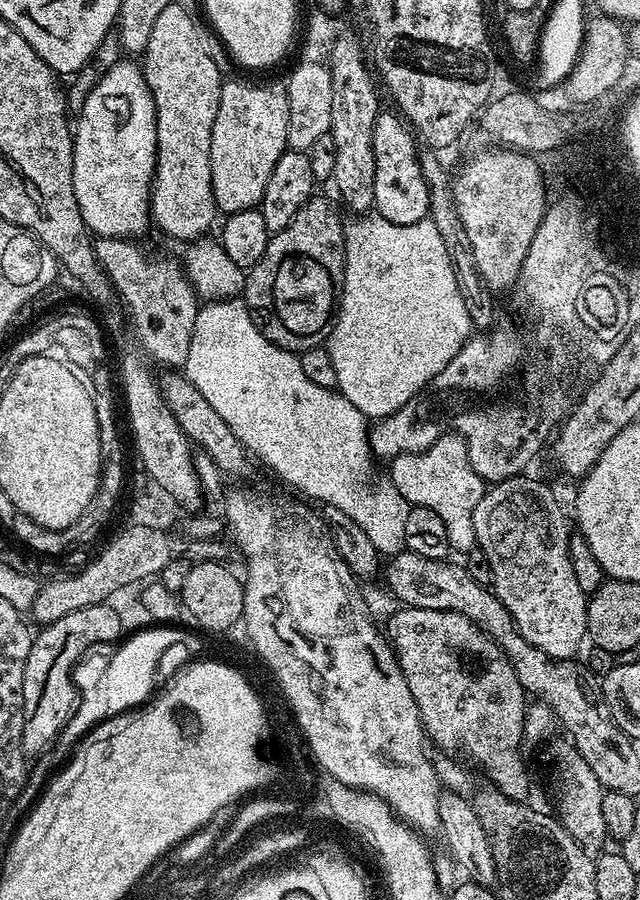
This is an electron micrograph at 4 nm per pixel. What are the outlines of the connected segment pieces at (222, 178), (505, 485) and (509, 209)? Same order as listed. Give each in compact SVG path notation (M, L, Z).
M228 79L221 83L218 118L214 118L214 130L210 134L210 182L214 202L221 213L241 212L259 205L262 194L266 194L266 182L270 182L274 162L278 162L288 148L286 126L289 122L288 89L283 83L243 84L240 80Z
M528 474L512 476L501 484L491 485L485 491L482 502L474 506L474 534L476 547L486 554L486 562L492 571L493 592L510 610L510 618L518 626L522 638L538 650L542 650L553 660L570 660L577 654L580 643L585 643L588 635L588 596L578 586L574 578L574 566L570 562L570 520L564 517L560 500L540 480L531 480Z
M494 147L496 148L490 149L489 152L478 153L460 173L455 173L452 192L458 216L465 227L466 238L470 238L472 257L476 269L480 271L480 279L489 289L497 290L496 288L508 288L511 284L513 287L519 281L526 250L530 250L534 230L538 230L542 222L544 212L550 203L550 196L544 193L541 165L531 155L511 147Z

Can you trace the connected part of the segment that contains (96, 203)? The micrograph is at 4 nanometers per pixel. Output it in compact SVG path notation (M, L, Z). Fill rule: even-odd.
M121 59L107 72L79 108L74 120L73 142L73 190L78 210L89 233L97 237L119 236L140 238L150 228L150 197L152 175L156 173L156 111L150 86L139 63Z

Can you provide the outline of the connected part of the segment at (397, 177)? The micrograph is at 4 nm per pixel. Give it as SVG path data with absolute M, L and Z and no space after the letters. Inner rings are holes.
M380 110L374 122L373 202L375 211L380 213L382 218L394 223L410 224L416 220L423 220L429 215L428 184L425 180L425 169L420 169L420 160L416 157L417 141L413 133L409 125L395 111L392 112Z

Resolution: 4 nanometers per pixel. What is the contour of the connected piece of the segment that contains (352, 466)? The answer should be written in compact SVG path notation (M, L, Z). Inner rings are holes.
M243 299L213 300L197 311L190 354L186 354L182 372L194 390L198 390L198 394L202 394L219 414L222 422L230 426L245 449L266 467L272 468L278 479L285 480L304 496L321 500L321 505L350 514L350 518L362 526L366 538L374 542L381 557L391 558L397 552L405 551L406 514L410 505L392 483L375 484L372 481L374 457L372 447L368 445L370 420L335 387L323 388L310 382L302 370L299 355L270 342L255 324Z

